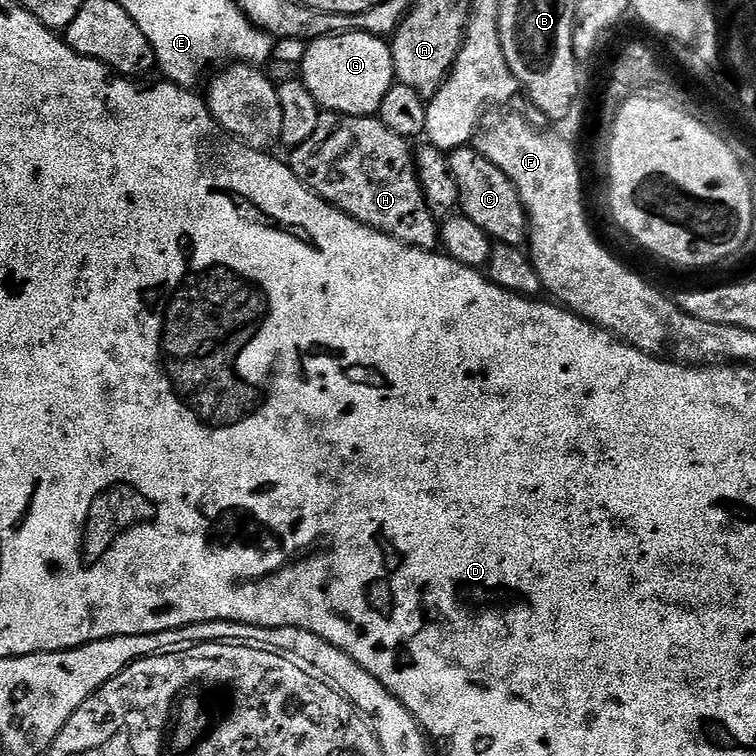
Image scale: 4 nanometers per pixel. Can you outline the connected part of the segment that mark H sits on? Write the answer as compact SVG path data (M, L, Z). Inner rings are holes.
M321 111L318 127L297 148L291 149L286 163L294 175L314 194L340 209L350 218L408 244L411 248L432 250L440 244L438 221L426 206L420 175L416 173L414 148L405 137L394 134L376 116L347 116L341 112Z

